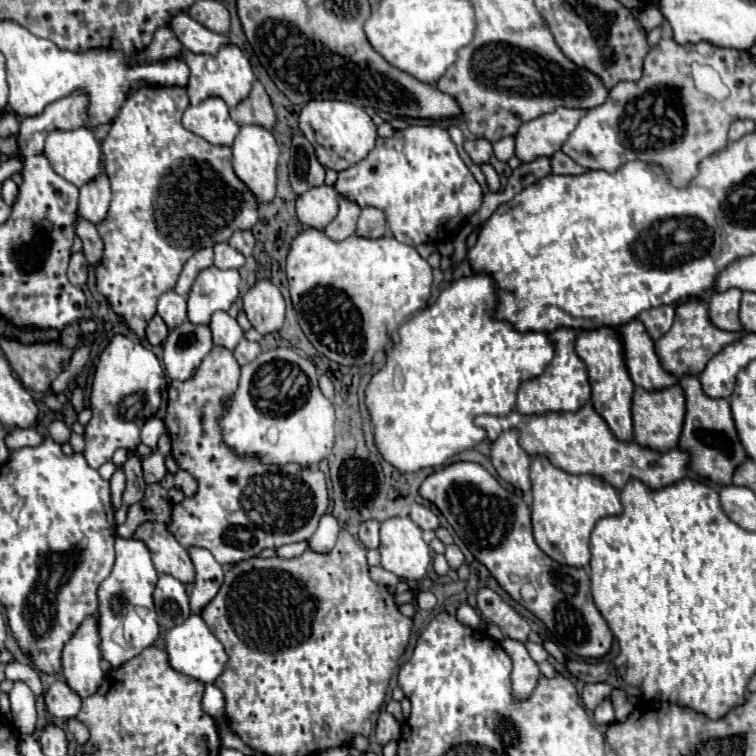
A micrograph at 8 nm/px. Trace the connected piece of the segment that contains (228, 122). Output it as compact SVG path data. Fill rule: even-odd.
M208 97L198 105L190 105L182 115L182 125L208 139L210 143L232 145L236 131L240 129L228 115L228 107L220 97Z

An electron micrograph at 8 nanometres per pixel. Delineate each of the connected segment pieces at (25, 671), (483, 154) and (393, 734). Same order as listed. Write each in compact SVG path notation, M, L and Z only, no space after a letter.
M10 661L6 665L6 677L10 681L26 683L36 697L44 695L44 685L42 685L42 679L40 679L40 671L30 667L30 665L24 665L24 663L18 663L18 661Z
M486 139L466 141L466 143L464 143L464 151L468 153L468 157L470 157L476 165L484 165L484 163L488 163L490 157L492 157L492 143L488 143Z
M380 711L378 723L376 723L376 741L380 745L386 745L396 739L400 739L400 723L388 711Z

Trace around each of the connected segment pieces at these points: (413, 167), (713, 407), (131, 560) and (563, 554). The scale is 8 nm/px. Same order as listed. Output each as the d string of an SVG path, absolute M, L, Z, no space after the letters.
M438 125L408 127L402 131L394 131L394 135L388 139L378 137L376 147L368 153L366 159L338 173L334 189L340 195L360 203L362 207L372 205L382 209L386 213L386 221L392 235L410 247L418 247L420 243L440 243L452 239L456 231L468 221L468 217L474 215L482 205L482 187L458 155L448 131Z
M686 375L678 383L686 395L686 419L684 419L684 429L680 437L680 449L686 449L692 455L694 473L710 479L712 483L730 485L732 471L746 459L746 451L732 423L732 411L730 411L728 399L712 399L704 395L698 375Z
M116 537L116 563L112 567L110 573L110 581L114 583L112 589L100 589L100 649L102 649L102 657L106 661L112 663L112 667L120 667L122 663L126 663L128 659L132 659L134 655L138 655L142 649L154 645L154 641L158 639L158 621L156 621L156 611L154 611L154 603L152 603L152 591L156 587L156 579L158 573L152 565L150 559L150 551L148 547L140 541L140 539L122 539Z
M544 455L532 457L532 527L538 547L552 559L564 565L584 567L590 561L590 533L598 519L606 515L620 515L620 493L596 475L570 475L554 467Z

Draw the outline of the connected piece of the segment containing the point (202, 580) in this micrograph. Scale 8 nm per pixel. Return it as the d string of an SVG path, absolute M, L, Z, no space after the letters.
M190 547L188 553L196 567L196 579L194 579L194 589L190 595L190 607L194 613L200 613L200 609L206 603L210 603L214 599L214 595L218 593L218 589L224 581L224 571L208 549Z

